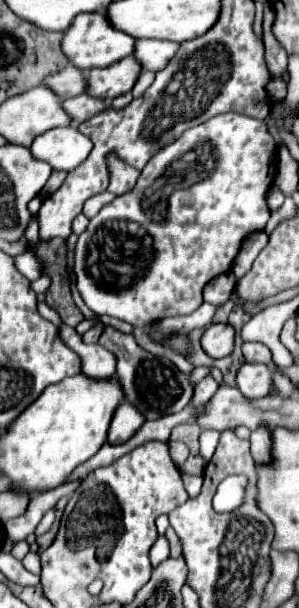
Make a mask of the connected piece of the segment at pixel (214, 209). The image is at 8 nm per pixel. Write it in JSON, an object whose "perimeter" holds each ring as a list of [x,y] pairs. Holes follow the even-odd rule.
{"perimeter":[[[222,113],[218,117],[212,117],[210,121],[188,129],[186,133],[182,133],[176,141],[168,143],[166,147],[162,147],[142,169],[138,183],[132,191],[128,191],[126,195],[116,197],[112,203],[104,205],[100,209],[100,213],[96,217],[90,219],[88,229],[80,235],[78,243],[76,243],[76,257],[74,257],[74,273],[76,273],[76,285],[78,291],[84,299],[84,303],[96,313],[96,315],[108,315],[108,317],[116,317],[122,319],[134,327],[148,327],[150,323],[164,319],[164,317],[176,317],[176,315],[190,315],[194,309],[198,309],[202,305],[202,289],[204,285],[222,275],[228,273],[232,267],[234,257],[238,255],[238,249],[242,245],[242,241],[256,231],[262,231],[264,225],[270,219],[270,209],[266,205],[266,193],[274,181],[274,173],[276,173],[276,139],[270,135],[268,131],[268,123],[266,121],[258,121],[252,117],[246,117],[242,113]],[[142,233],[150,235],[152,239],[152,261],[142,277]]]}

